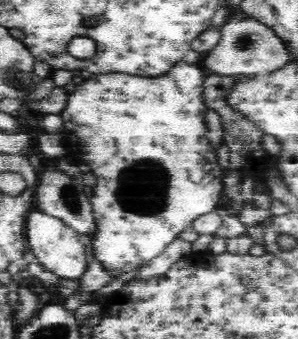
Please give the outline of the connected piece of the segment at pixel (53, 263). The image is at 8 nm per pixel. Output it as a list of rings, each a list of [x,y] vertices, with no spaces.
[[[32,212],[26,224],[26,236],[29,249],[34,256],[60,278],[78,280],[88,273],[90,254],[76,230],[68,227],[61,219],[42,212]]]

